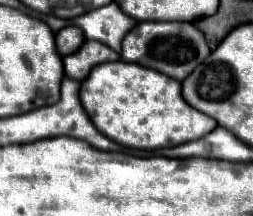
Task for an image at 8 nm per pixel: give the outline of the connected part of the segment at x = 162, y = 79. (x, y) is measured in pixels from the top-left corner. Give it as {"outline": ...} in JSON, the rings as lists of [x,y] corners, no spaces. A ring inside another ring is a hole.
{"outline":[[[112,61],[108,65],[96,65],[88,79],[82,81],[80,101],[96,129],[108,139],[130,149],[156,151],[198,141],[218,125],[212,117],[192,109],[182,99],[180,89],[180,81],[166,77],[164,73],[126,61]]]}

